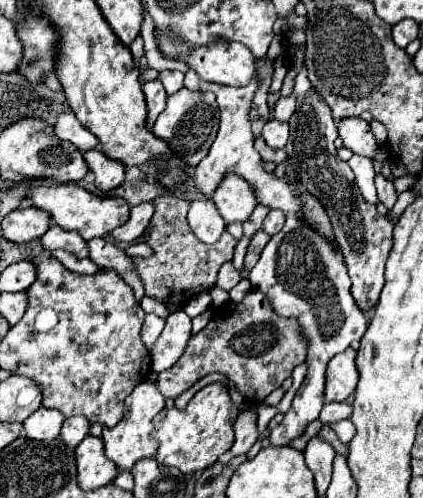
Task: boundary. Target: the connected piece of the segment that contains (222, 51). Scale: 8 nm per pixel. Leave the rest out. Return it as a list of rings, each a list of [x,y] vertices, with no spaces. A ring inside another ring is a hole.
[[[217,41],[189,55],[189,65],[201,79],[221,85],[249,85],[255,77],[255,55],[241,43]]]

